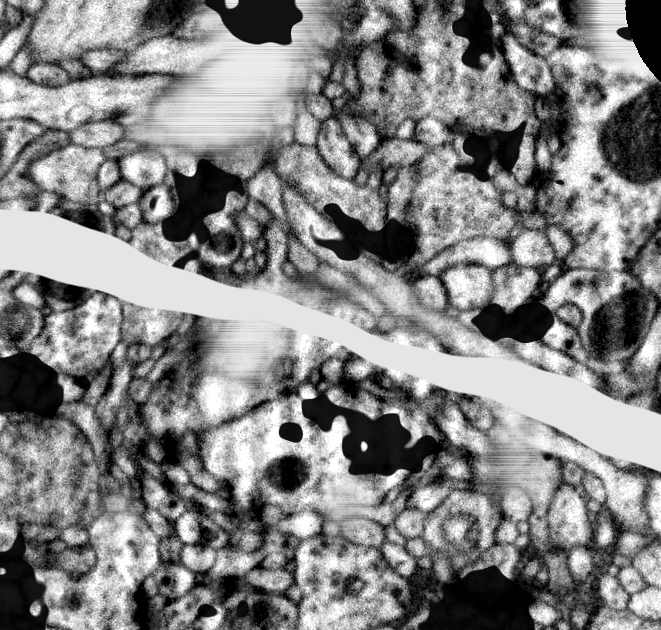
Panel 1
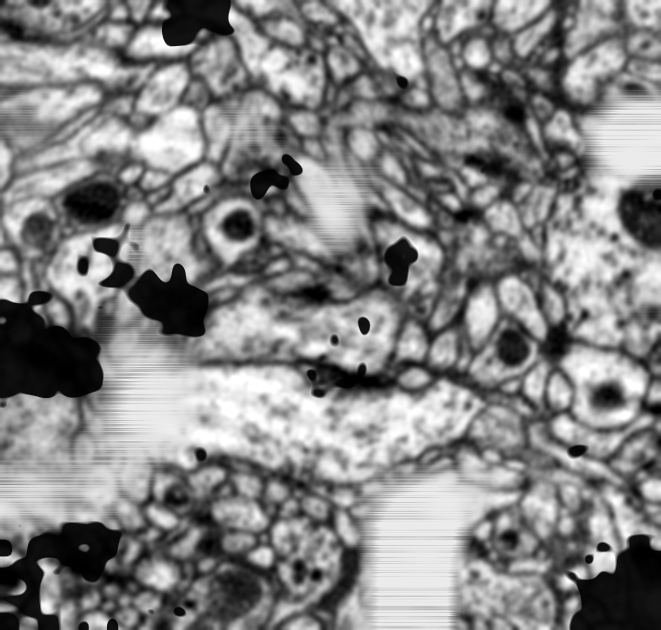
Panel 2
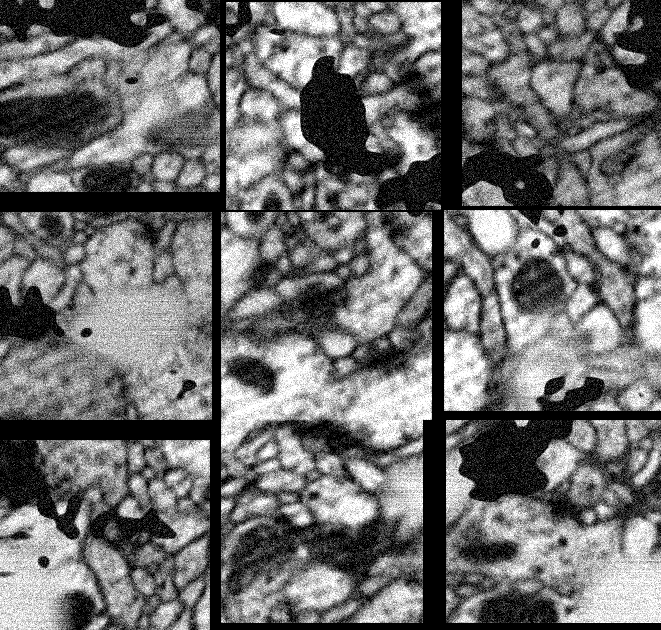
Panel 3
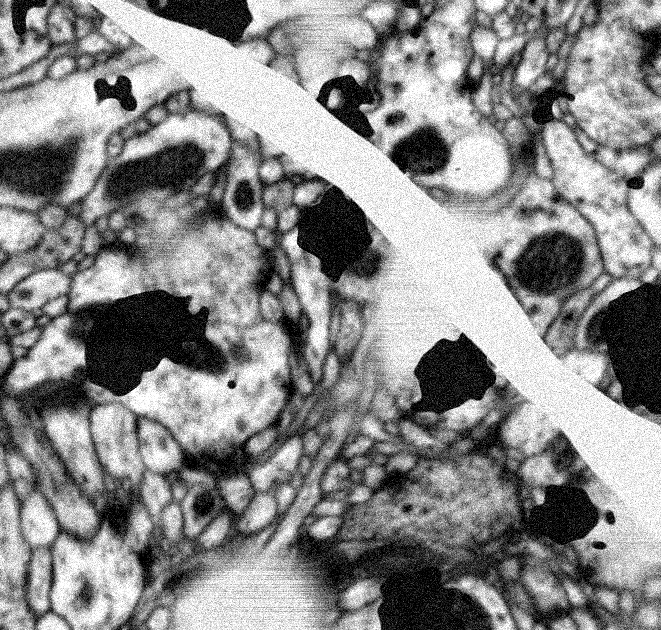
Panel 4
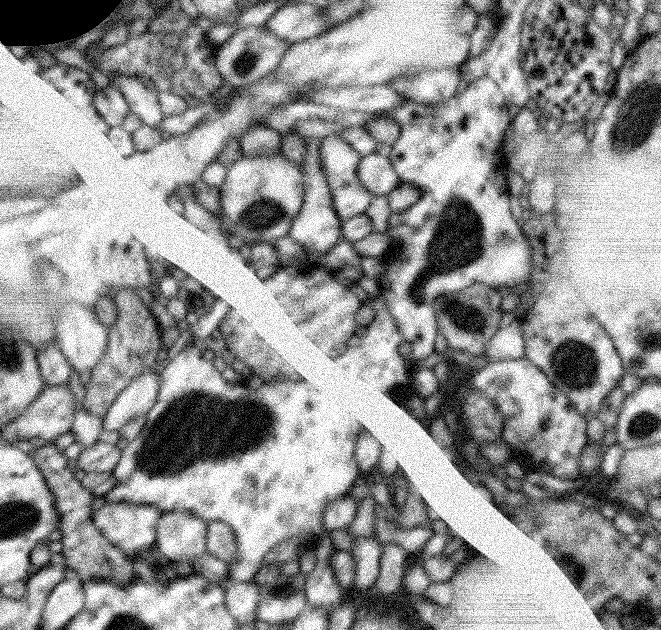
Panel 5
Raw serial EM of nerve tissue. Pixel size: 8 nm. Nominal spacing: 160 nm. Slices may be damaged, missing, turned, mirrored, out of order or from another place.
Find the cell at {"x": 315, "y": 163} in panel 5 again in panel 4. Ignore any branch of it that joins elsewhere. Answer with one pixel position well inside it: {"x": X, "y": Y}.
{"x": 242, "y": 200}

